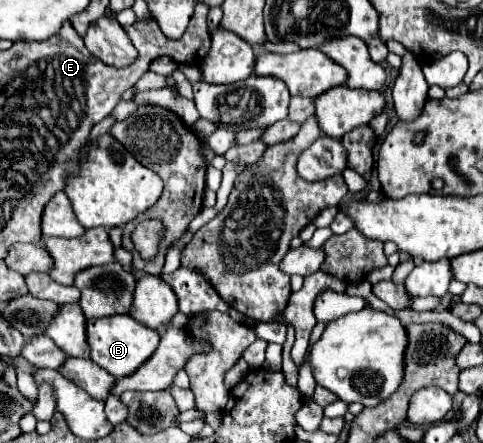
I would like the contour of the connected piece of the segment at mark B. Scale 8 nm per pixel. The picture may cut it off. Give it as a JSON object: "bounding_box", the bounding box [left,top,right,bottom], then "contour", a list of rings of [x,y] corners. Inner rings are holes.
{"bounding_box":[88,314,160,378],"contour":[[[120,314],[116,318],[88,320],[88,342],[92,346],[92,360],[116,378],[124,378],[134,374],[156,352],[160,334],[136,322],[130,314]]]}

